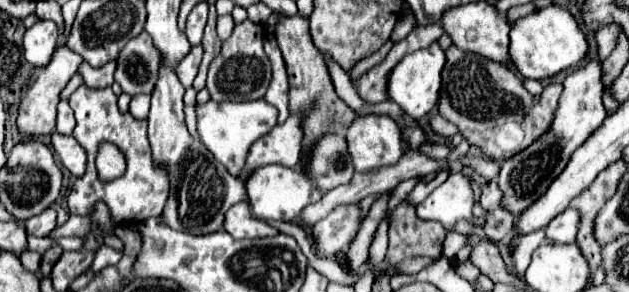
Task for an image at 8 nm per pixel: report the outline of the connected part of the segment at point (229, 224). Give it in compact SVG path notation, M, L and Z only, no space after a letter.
M237 203L225 213L225 223L223 229L235 237L235 239L255 239L255 237L271 237L279 233L277 229L269 227L267 223L253 219L249 205L247 203Z

